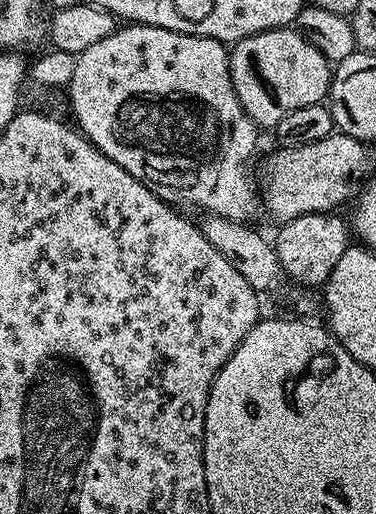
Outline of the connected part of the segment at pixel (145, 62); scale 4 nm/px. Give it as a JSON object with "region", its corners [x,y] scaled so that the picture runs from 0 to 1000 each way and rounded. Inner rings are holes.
{"region":[[[335,45],[306,54],[298,68],[266,76],[261,84],[245,84],[245,91],[205,105],[194,113],[194,123],[197,136],[181,179],[186,179],[186,204],[197,210],[197,228],[207,233],[205,249],[218,265],[239,272],[271,300],[287,309],[298,309],[298,317],[319,317],[319,325],[330,325],[330,333],[340,333],[340,340],[407,364],[420,381],[444,395],[471,395],[476,401],[519,399],[521,405],[540,407],[540,416],[593,420],[596,426],[646,434],[668,428],[662,422],[673,418],[684,395],[689,401],[691,375],[689,370],[684,375],[681,370],[665,368],[665,352],[654,346],[654,319],[662,317],[665,304],[686,290],[691,251],[657,220],[644,218],[644,202],[617,169],[612,152],[612,95],[593,82],[561,72],[471,64],[436,53]]]}

